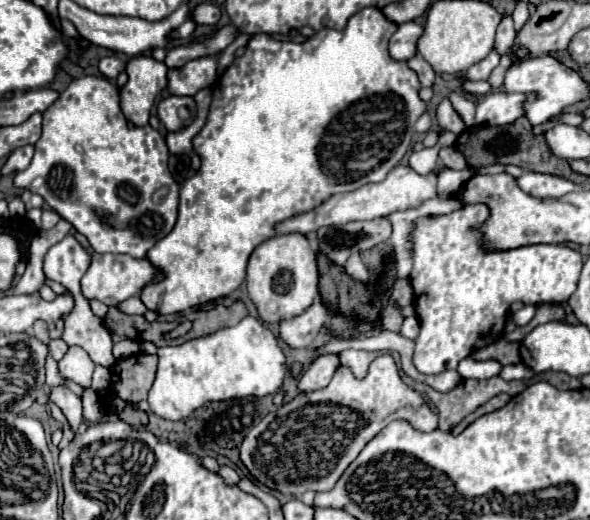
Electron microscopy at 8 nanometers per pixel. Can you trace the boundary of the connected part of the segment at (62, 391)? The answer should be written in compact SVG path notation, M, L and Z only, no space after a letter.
M54 387L50 393L50 399L62 409L70 429L76 433L82 423L82 401L76 397L68 387Z

